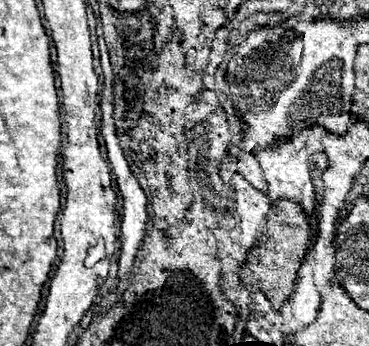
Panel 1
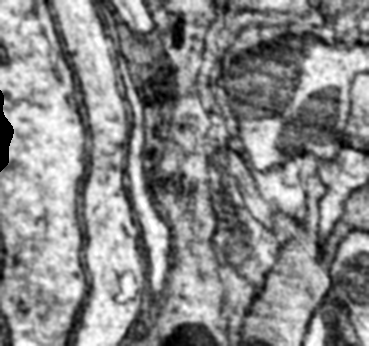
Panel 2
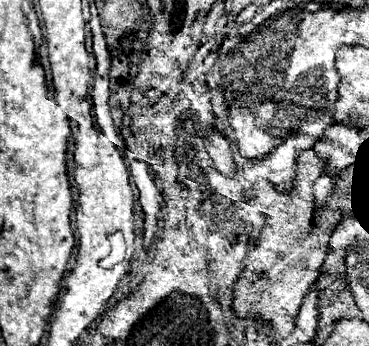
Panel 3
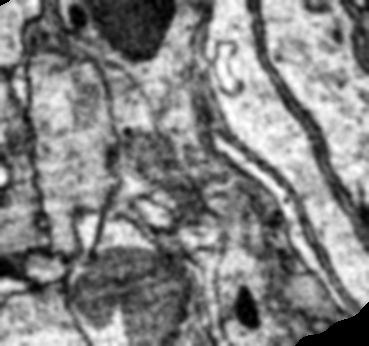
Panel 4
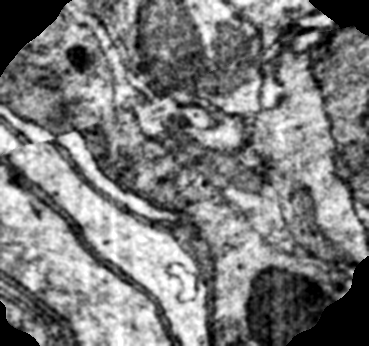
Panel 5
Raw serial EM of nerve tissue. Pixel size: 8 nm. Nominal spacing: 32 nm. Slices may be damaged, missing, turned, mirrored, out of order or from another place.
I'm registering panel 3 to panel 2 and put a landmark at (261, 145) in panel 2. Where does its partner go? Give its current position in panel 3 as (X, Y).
(253, 130)

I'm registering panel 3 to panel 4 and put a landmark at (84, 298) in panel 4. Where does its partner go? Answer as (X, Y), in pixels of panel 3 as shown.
(317, 101)

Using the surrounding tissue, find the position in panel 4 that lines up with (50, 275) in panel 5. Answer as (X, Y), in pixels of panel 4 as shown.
(363, 106)

